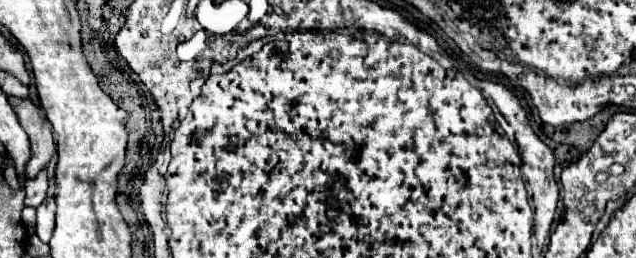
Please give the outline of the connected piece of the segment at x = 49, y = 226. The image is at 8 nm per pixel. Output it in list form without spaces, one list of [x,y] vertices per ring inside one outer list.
[[[43,202],[37,208],[37,230],[35,230],[35,234],[43,242],[49,242],[49,238],[53,234],[53,228],[55,228],[55,212],[53,212],[53,208],[47,202]]]

